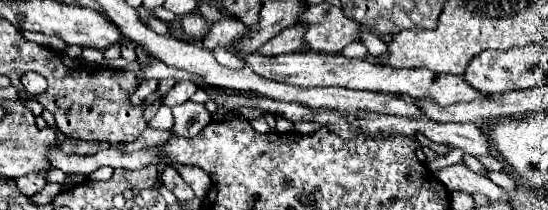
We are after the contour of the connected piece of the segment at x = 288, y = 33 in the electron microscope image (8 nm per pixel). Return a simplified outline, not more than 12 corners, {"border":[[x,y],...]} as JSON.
{"border":[[306,24],[282,30],[258,52],[264,56],[298,52]]}

